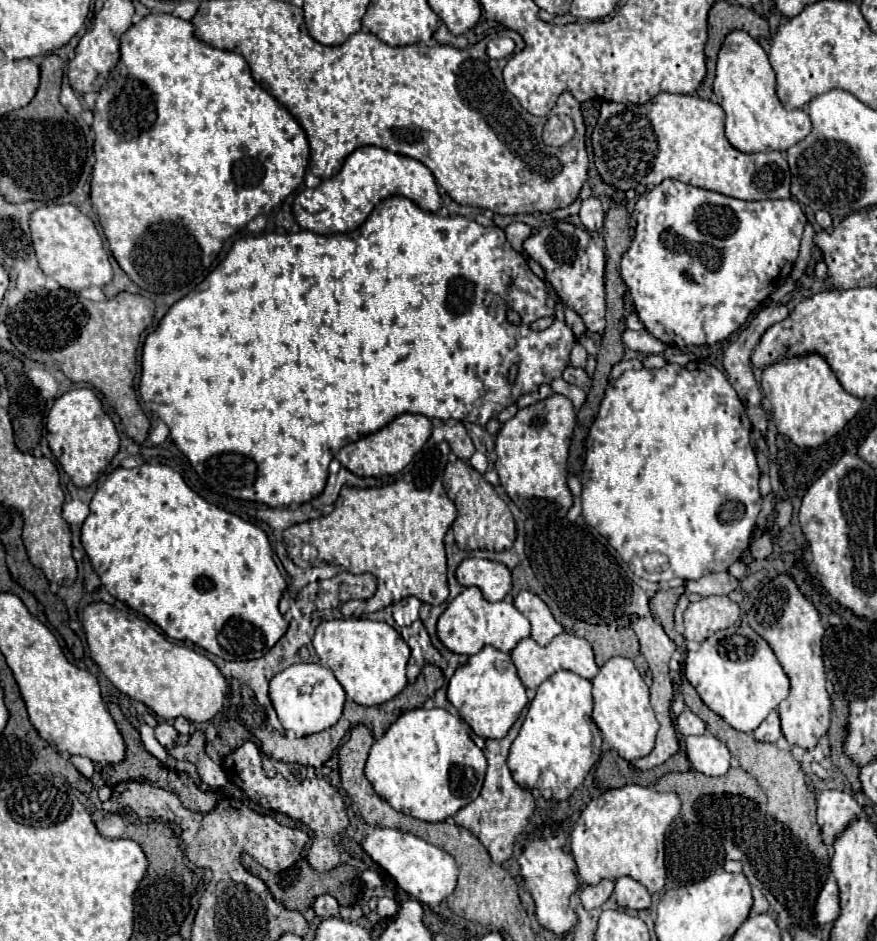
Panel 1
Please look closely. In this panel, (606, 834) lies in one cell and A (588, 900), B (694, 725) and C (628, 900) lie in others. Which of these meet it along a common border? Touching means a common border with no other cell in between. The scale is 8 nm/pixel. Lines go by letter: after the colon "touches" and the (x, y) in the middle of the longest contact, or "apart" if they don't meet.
A: touches (598, 882)
B: apart
C: touches (636, 880)

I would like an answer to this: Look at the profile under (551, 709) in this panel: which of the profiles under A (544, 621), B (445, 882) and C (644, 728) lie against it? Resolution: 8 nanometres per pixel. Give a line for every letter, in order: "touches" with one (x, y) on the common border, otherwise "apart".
A: apart
B: apart
C: touches (591, 714)

